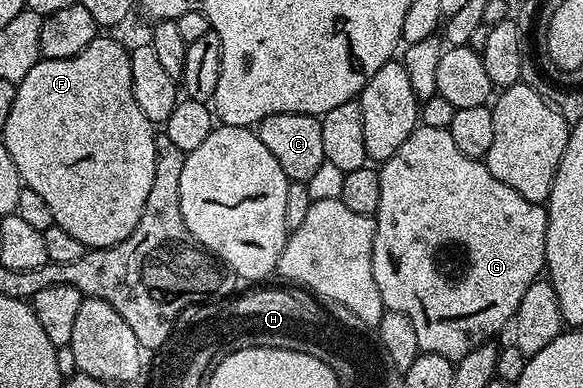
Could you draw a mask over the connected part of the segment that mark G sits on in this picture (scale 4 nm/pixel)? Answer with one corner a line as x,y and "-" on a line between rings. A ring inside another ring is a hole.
417,126
395,149
390,159
384,160
379,167
379,209
375,216
377,228
375,229
375,241
373,242
373,268
375,269
375,285
379,285
379,297
383,297
386,308
403,313
411,319
418,338
421,351
439,353
439,357
447,357
454,361
467,357
476,347
482,343
488,343
505,326
507,328
514,322
514,315
519,309
519,303
527,289
533,282
542,278
545,271
545,238
547,237
548,210
540,203
527,201
527,197
519,197
511,185
503,185
499,177
491,173
491,169
480,159
467,157
455,145
449,129
431,129
430,127

